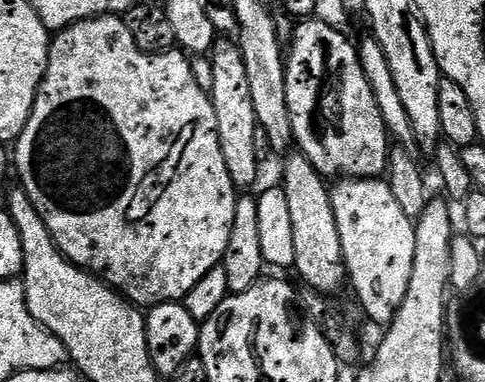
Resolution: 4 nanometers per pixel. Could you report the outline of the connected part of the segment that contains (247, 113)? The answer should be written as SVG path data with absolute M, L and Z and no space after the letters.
M224 37L210 52L214 69L214 85L210 98L214 105L214 117L218 121L218 137L222 145L222 157L226 160L226 173L237 189L252 189L260 175L262 162L254 153L254 131L256 114L254 101L250 97L250 81L246 78L246 61L242 61L239 42Z

